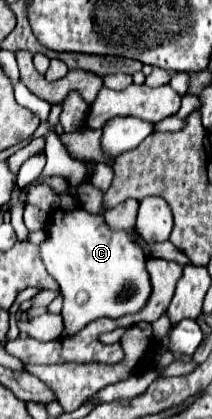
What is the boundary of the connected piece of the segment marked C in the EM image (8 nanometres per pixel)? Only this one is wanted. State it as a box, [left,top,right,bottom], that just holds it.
[40,209,152,335]

